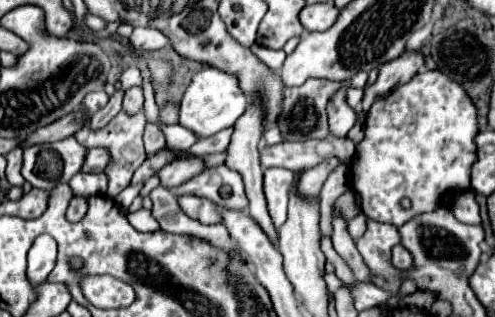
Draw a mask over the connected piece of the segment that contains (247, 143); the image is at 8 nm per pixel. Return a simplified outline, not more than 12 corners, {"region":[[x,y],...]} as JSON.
{"region":[[250,103],[228,145],[236,169],[250,199],[248,213],[276,239],[262,193],[258,143],[264,115]]}

